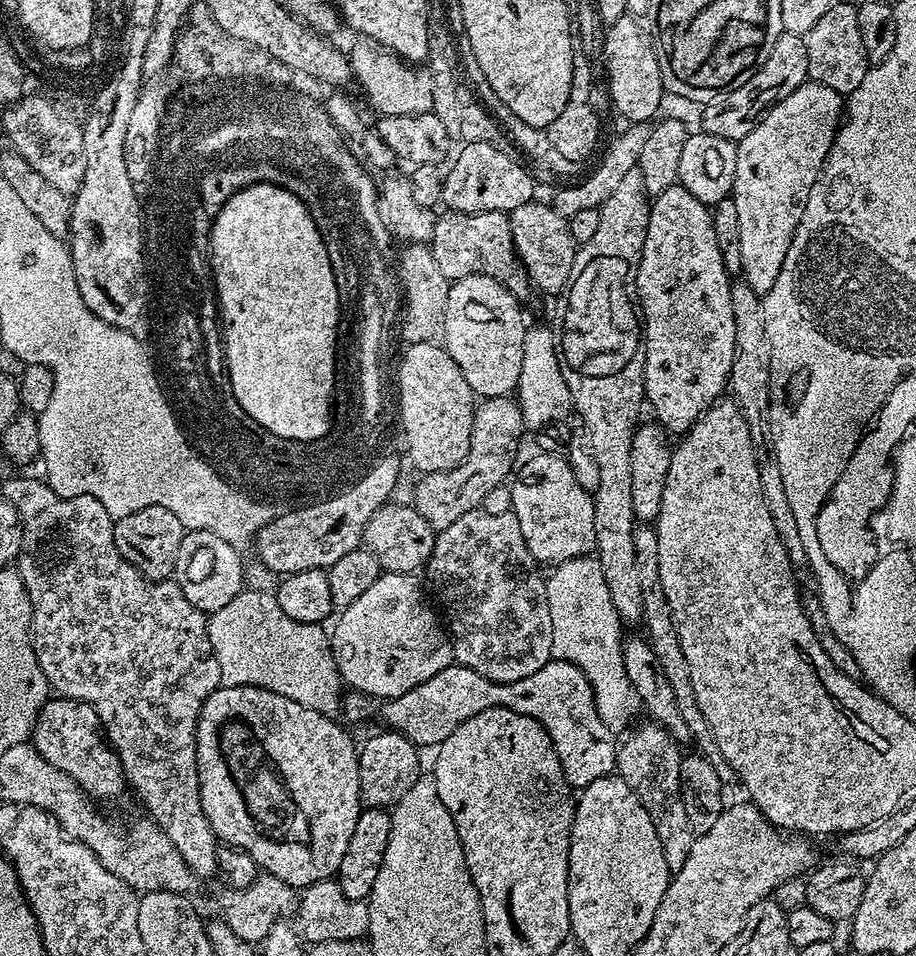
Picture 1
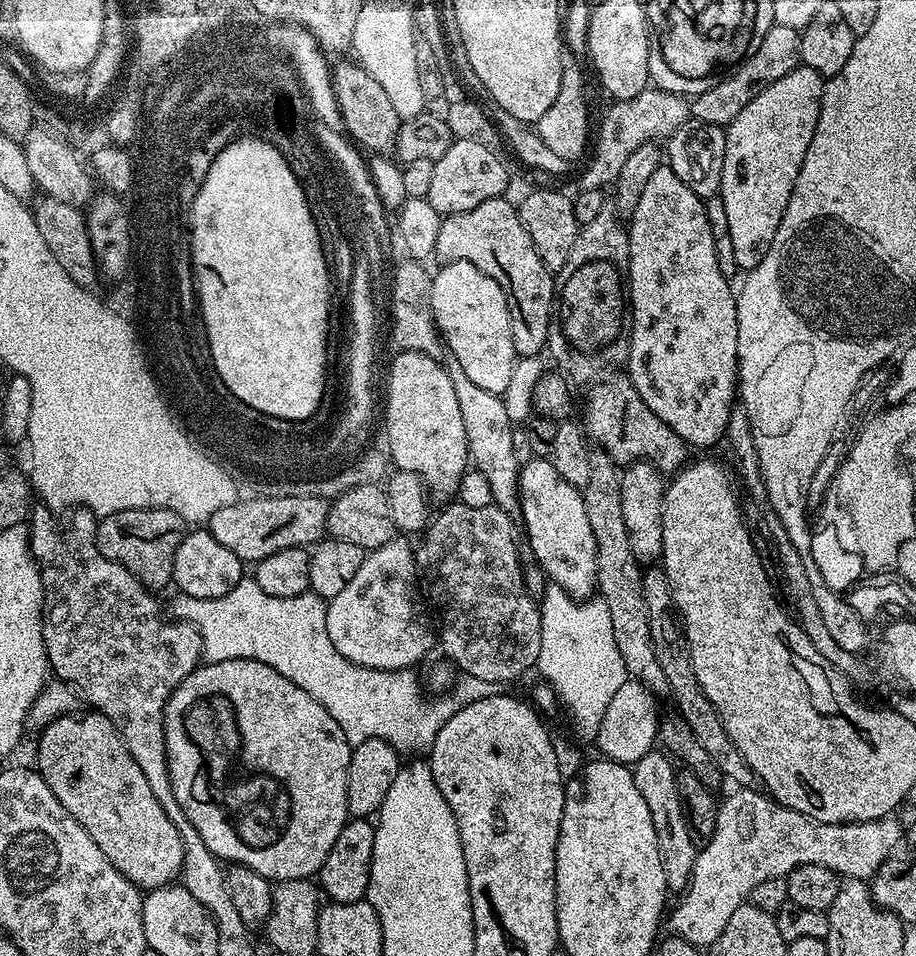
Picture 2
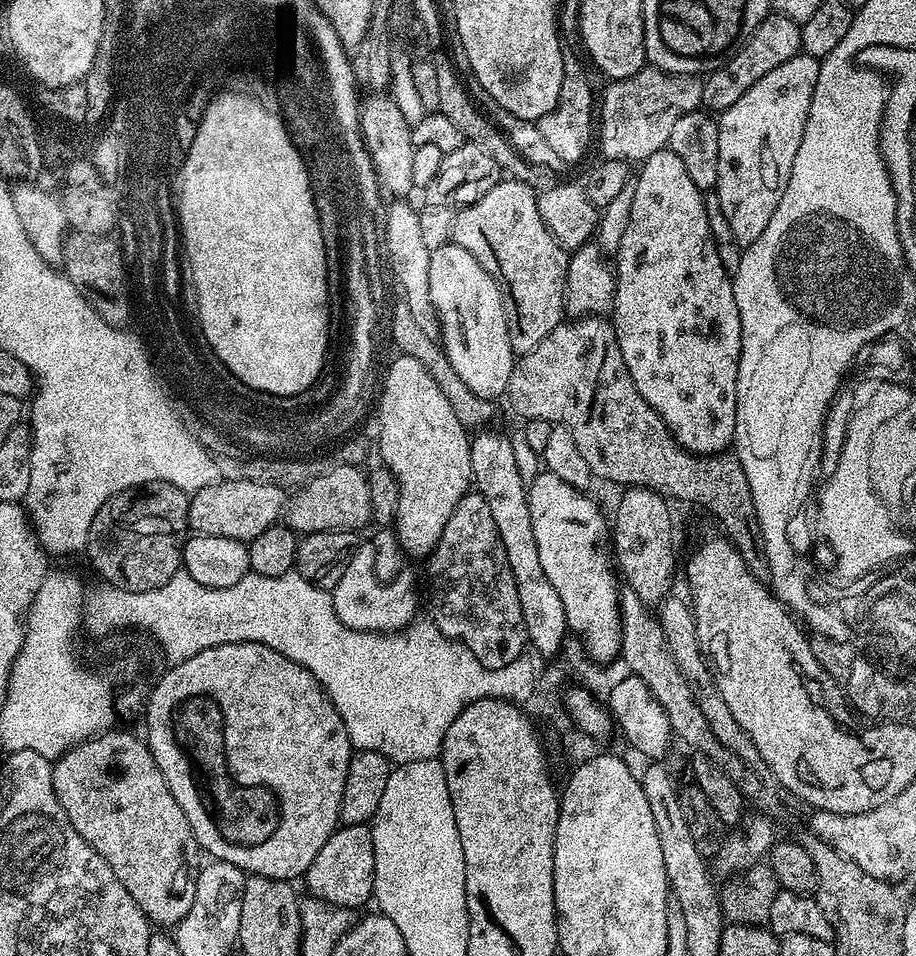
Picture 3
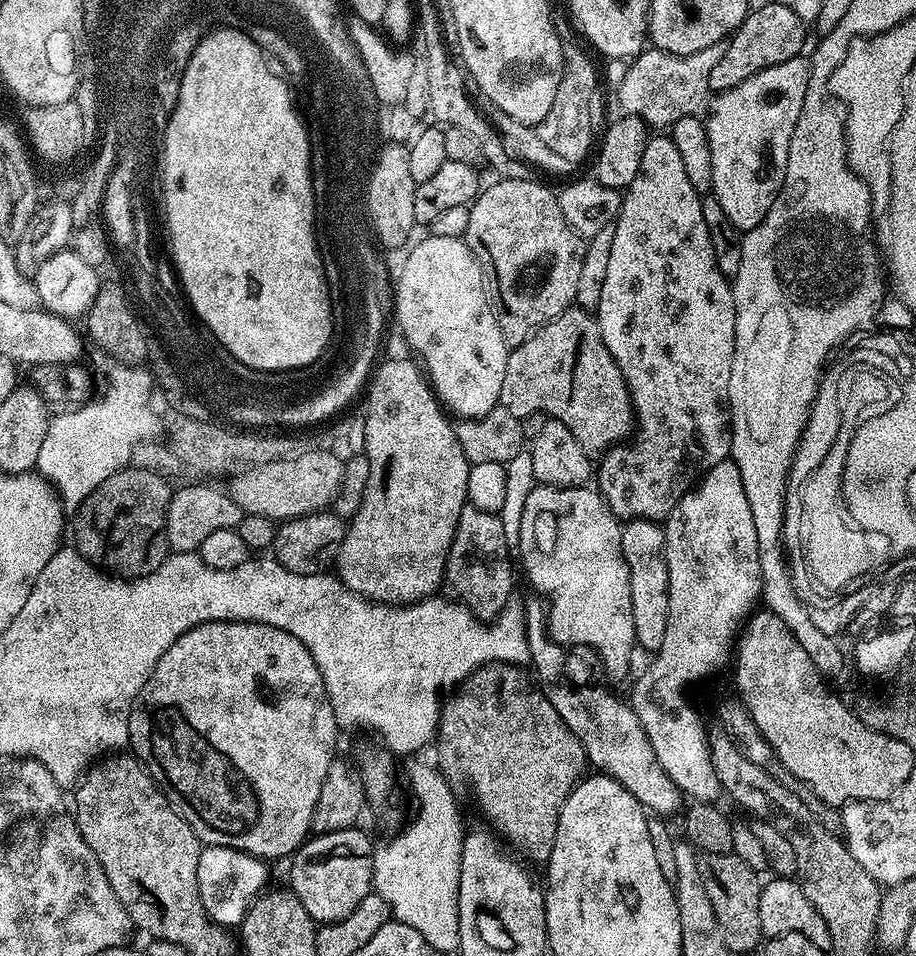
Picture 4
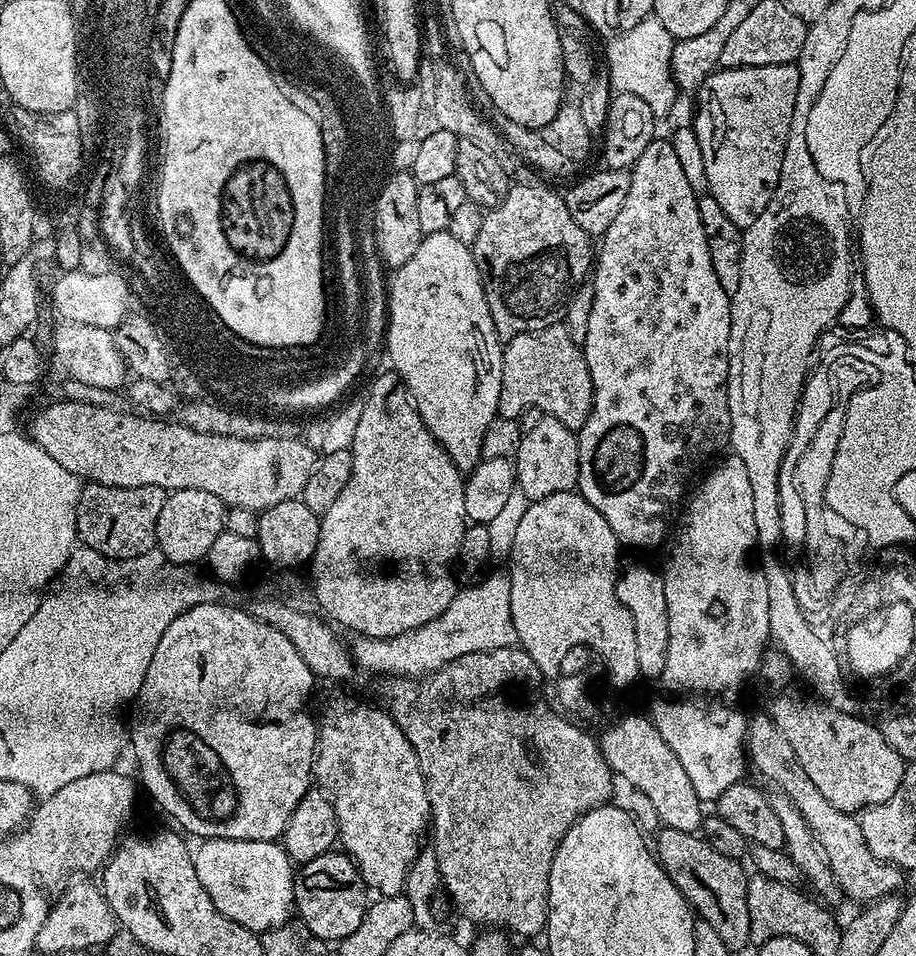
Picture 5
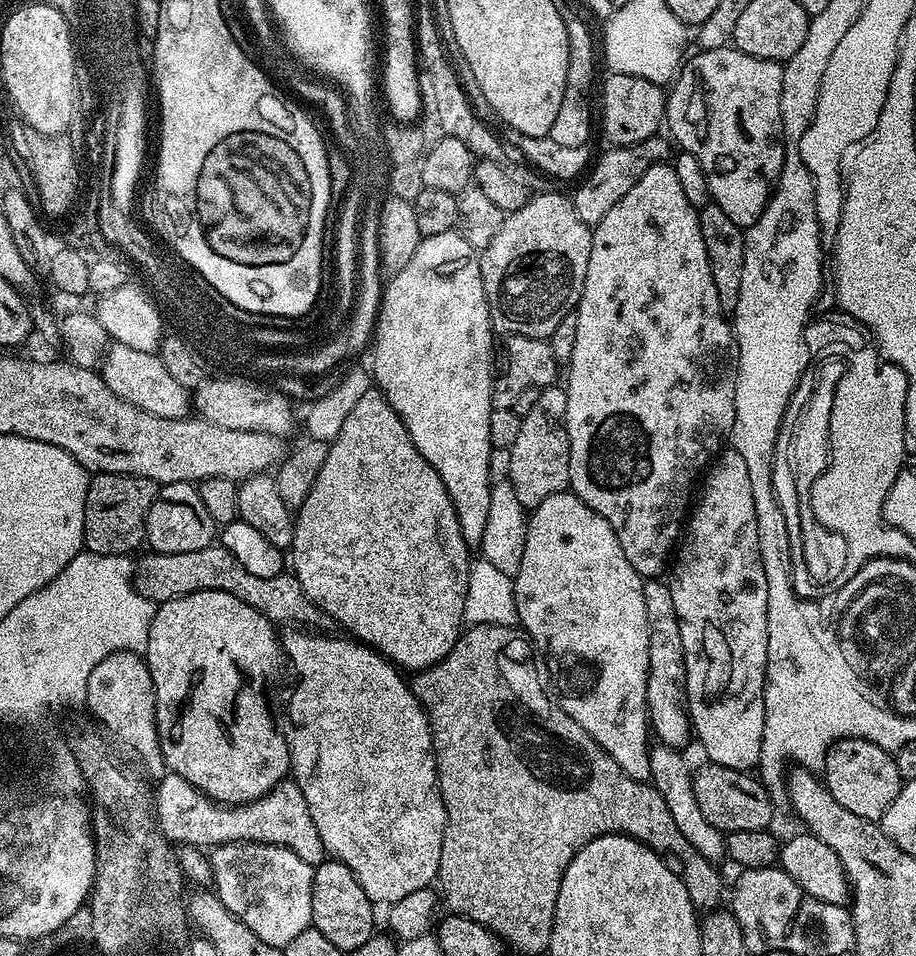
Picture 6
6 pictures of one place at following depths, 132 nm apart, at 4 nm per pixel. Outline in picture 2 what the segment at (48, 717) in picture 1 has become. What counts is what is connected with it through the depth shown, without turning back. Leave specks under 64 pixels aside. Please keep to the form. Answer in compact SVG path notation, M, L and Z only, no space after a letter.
M88 710L85 716L69 714L60 716L43 725L40 741L36 744L36 761L34 767L39 772L46 786L62 802L62 806L80 823L82 830L90 834L90 838L110 858L122 875L131 884L141 890L157 890L169 887L172 880L181 875L184 866L184 839L174 822L166 814L166 810L154 798L154 790L150 790L150 782L146 782L146 774L142 774L142 766L134 762L134 754L120 737L120 731L113 726L110 718L100 712Z

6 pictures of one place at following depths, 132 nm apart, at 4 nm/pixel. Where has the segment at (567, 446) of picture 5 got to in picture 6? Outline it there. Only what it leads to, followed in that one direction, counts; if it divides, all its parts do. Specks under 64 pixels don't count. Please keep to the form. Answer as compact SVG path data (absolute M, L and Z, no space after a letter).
M549 386L539 389L535 396L528 413L523 413L518 436L510 447L510 470L506 479L514 486L514 494L518 494L518 502L526 510L537 508L546 498L569 487L570 446L564 429L566 391L560 386Z

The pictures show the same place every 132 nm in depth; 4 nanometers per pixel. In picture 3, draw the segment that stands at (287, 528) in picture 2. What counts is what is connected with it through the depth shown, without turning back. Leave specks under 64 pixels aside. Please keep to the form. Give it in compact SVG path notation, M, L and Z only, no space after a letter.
M222 481L191 493L188 502L188 526L201 536L234 538L249 542L285 515L285 489L279 484L256 481Z

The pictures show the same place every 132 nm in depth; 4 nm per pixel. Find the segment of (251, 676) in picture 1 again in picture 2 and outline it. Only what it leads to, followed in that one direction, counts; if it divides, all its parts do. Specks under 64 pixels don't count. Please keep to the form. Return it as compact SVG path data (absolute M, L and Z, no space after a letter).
M244 578L238 586L234 586L234 590L230 590L230 594L222 598L203 600L183 594L177 597L172 604L173 614L171 615L177 621L192 624L199 630L204 647L203 659L207 663L213 664L227 660L264 662L266 666L278 670L282 678L290 678L294 686L302 686L302 690L306 690L310 698L326 706L330 718L334 718L334 722L342 726L342 734L346 734L348 743L353 746L367 740L385 740L401 754L427 753L432 747L434 738L438 738L438 730L446 726L448 719L457 710L470 706L470 702L478 702L487 696L499 696L502 692L499 684L460 674L455 677L454 683L443 695L436 698L433 704L427 704L424 701L425 689L422 687L422 680L420 682L412 668L402 668L399 672L383 672L377 668L363 668L342 658L342 654L334 650L334 642L330 642L330 634L326 634L325 601L308 590L296 597L271 597L256 584L254 579Z

